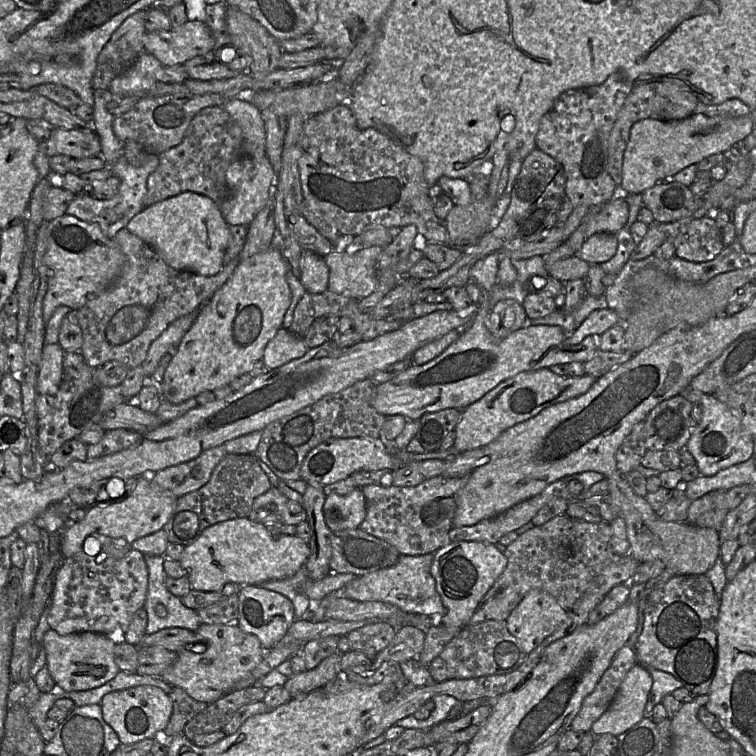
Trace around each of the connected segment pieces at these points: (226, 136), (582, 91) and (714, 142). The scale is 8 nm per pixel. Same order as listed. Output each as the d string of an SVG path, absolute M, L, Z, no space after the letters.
M223 106L200 110L191 120L182 142L159 154L159 165L149 175L144 207L191 191L211 198L220 208L228 194L226 170L243 155L242 133Z
M614 72L599 85L565 91L540 120L536 147L562 165L566 175L565 195L574 207L605 204L613 198L616 184L607 171L608 141L617 114L633 86L621 73Z
M694 113L681 120L640 120L633 124L624 152L621 188L629 194L642 194L655 186L659 179L674 176L710 155L724 153L733 146L741 145L754 127L750 115L709 117Z

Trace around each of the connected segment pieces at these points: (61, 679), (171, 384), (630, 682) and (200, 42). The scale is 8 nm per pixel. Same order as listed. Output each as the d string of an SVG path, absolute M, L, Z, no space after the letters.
M50 629L43 636L43 647L46 651L46 666L57 684L66 692L85 691L98 688L120 671L114 660L114 648L117 639L114 635L95 632L71 633L59 635Z
M271 246L241 261L230 278L198 310L192 326L176 346L161 381L161 397L179 404L249 373L253 364L263 359L265 347L282 327L291 303L286 274L281 251Z
M636 663L627 672L609 708L593 723L590 732L595 737L606 733L617 737L639 723L645 717L645 707L651 686L651 675L645 666Z
M194 20L174 27L171 30L147 32L144 37L144 50L154 55L163 66L184 64L198 55L214 51L215 38L205 22Z

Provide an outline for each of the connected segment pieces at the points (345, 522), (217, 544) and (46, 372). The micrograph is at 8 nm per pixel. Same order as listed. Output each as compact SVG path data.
M360 488L345 495L327 495L323 515L333 532L357 528L366 517L366 498Z
M248 517L228 519L203 530L200 537L184 547L180 564L186 570L191 589L214 592L219 591L226 583L240 586L260 585L270 580L282 580L292 577L304 565L310 555L308 543L296 535L277 535L268 532L263 524L254 522Z
M59 343L44 344L36 381L38 394L56 395L63 376L64 354Z

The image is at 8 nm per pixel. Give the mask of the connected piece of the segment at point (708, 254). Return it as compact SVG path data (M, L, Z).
M713 214L683 226L674 245L676 257L696 263L713 260L724 248L722 232Z

